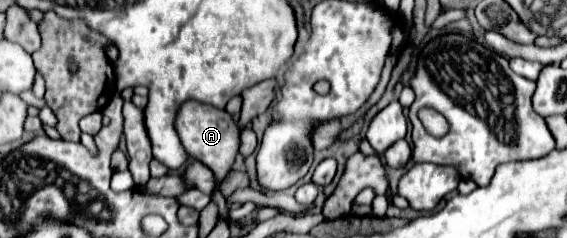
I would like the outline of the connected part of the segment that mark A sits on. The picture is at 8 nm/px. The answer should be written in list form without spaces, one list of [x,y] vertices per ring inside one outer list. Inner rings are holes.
[[[184,102],[178,110],[176,130],[190,158],[206,164],[218,180],[232,170],[236,156],[240,154],[240,128],[226,110],[218,110],[200,102]]]

